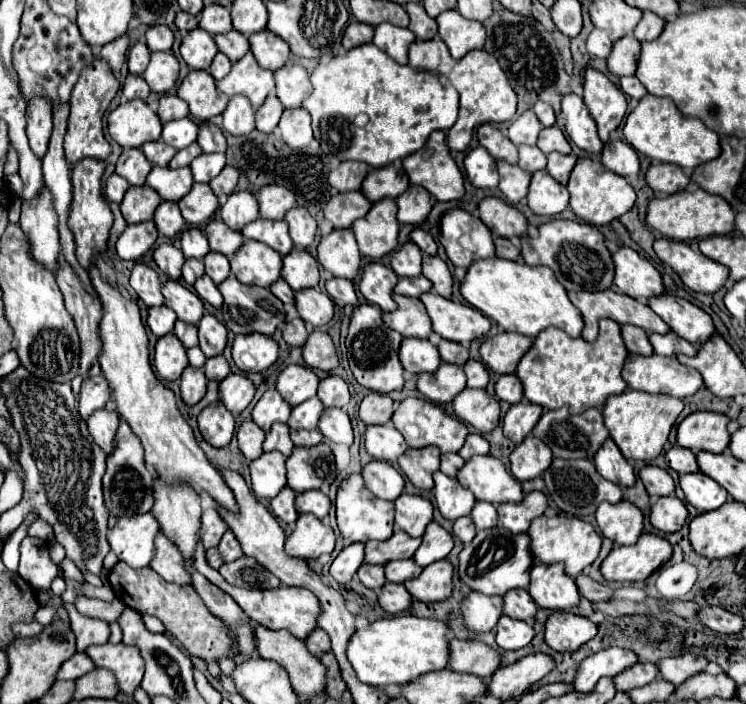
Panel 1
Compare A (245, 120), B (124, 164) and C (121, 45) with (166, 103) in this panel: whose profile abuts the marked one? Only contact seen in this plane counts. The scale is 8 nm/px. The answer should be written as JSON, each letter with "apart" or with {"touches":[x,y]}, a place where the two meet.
{"A":"apart","B":"apart","C":"apart"}

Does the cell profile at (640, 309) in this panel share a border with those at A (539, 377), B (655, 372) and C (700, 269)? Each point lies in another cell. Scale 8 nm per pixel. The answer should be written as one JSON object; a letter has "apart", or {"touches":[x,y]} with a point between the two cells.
{"A":{"touches":[597,328]},"B":"apart","C":"apart"}

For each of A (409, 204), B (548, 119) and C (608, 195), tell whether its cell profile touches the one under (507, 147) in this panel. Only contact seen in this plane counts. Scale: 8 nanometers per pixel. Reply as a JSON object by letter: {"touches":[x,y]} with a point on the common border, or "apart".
{"A":"apart","B":"apart","C":"apart"}

